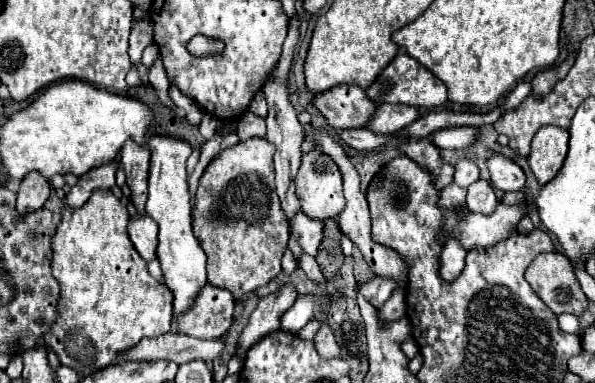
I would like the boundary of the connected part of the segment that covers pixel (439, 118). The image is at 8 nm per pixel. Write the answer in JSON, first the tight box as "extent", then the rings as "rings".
{"extent":[404,108,502,138],"rings":[[[494,108],[488,114],[454,114],[454,112],[430,112],[416,122],[412,122],[404,132],[408,132],[412,138],[426,138],[438,130],[454,128],[454,126],[482,126],[482,124],[494,124],[502,116],[502,108]]]}

